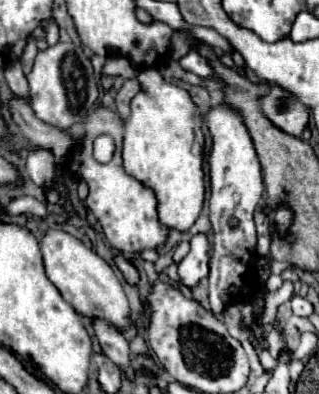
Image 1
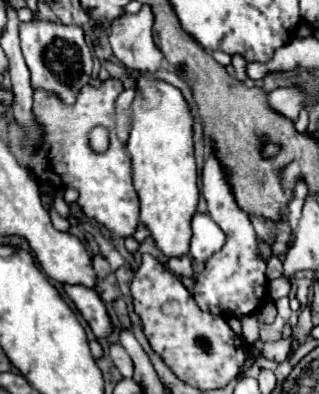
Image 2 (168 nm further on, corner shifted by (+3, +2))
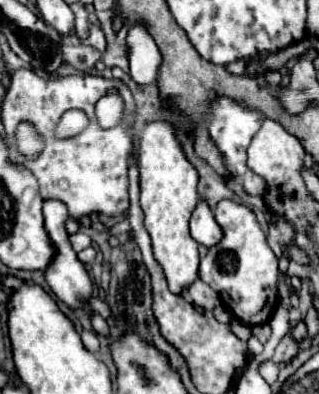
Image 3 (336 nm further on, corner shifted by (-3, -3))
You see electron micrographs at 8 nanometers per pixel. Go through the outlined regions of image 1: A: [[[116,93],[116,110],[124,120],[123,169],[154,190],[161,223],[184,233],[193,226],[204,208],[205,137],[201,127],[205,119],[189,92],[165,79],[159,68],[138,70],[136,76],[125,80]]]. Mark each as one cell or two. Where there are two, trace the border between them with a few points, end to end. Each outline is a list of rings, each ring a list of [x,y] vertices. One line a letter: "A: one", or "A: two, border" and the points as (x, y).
A: two, border (136, 76), (140, 88), (129, 102), (129, 114), (125, 121)

